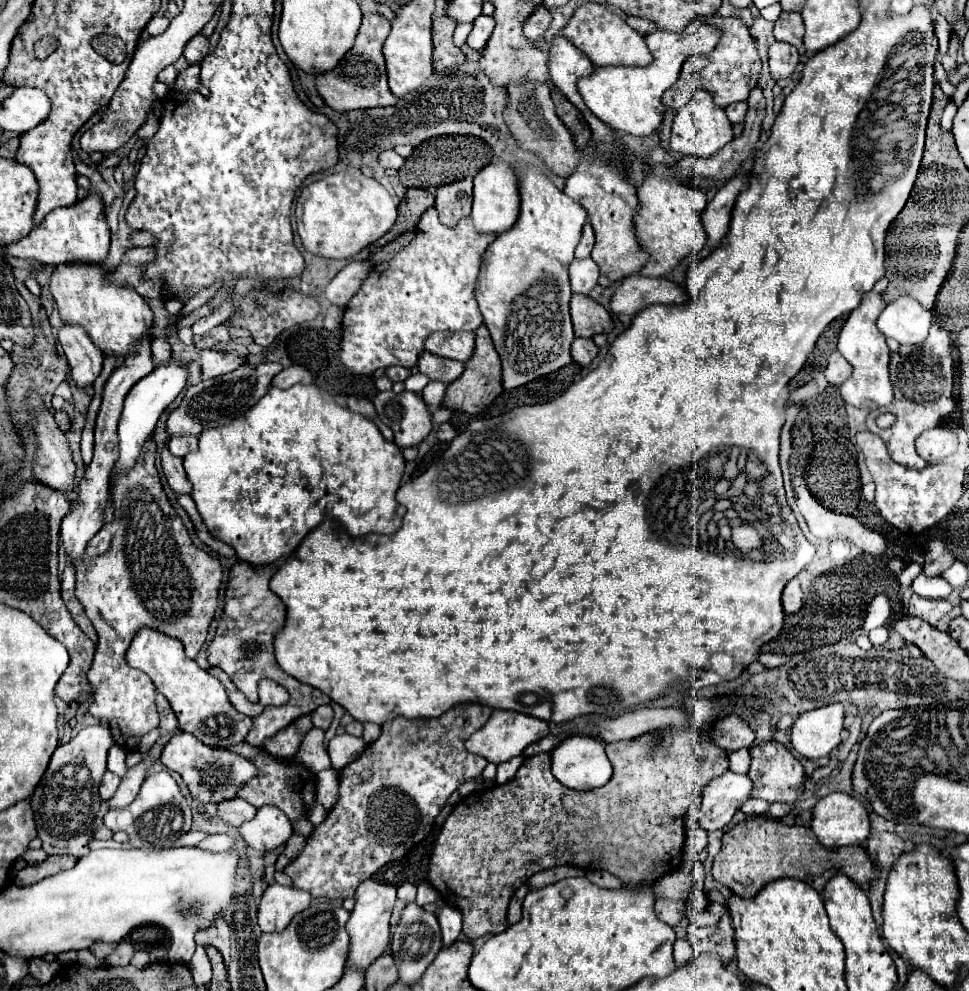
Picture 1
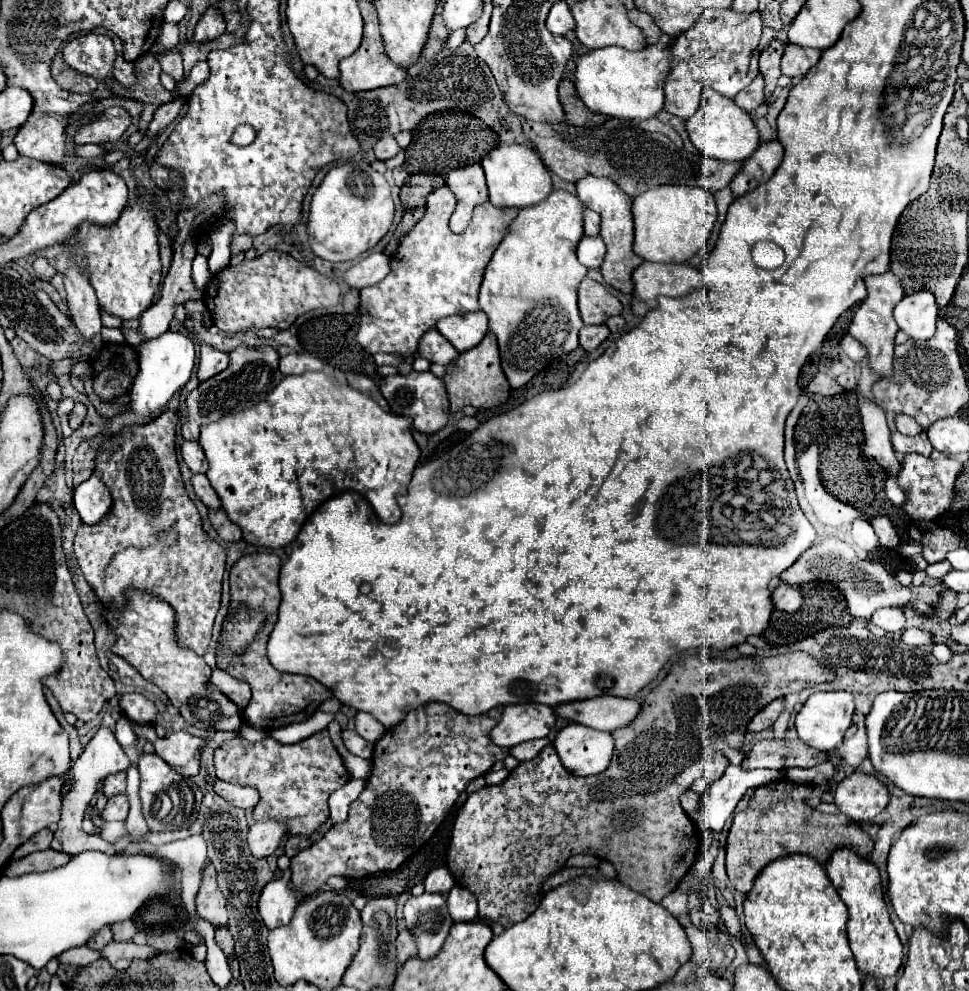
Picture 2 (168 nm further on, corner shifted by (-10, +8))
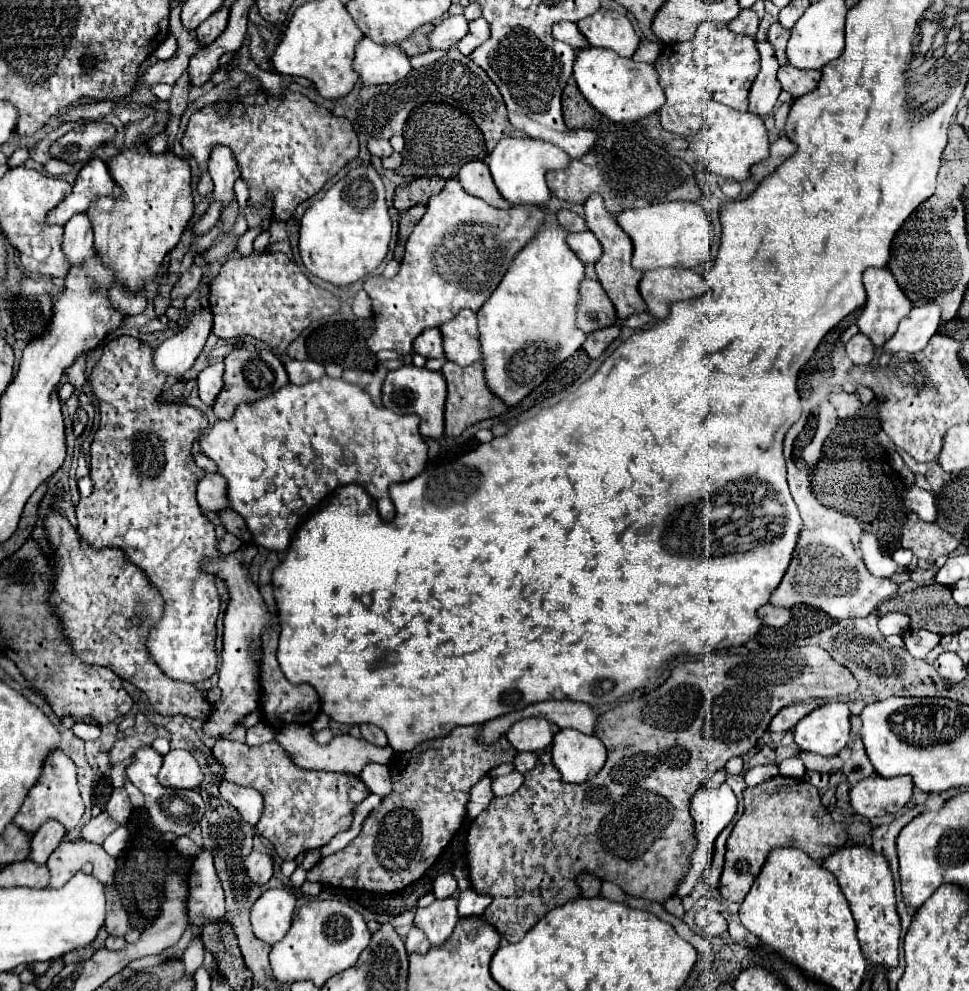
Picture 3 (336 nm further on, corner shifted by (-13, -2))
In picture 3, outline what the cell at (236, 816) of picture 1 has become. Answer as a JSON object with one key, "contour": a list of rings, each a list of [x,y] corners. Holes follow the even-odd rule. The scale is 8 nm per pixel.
{"contour":[[[223,780],[219,784],[219,792],[221,792],[223,800],[227,800],[233,808],[237,808],[237,812],[243,816],[243,820],[247,824],[251,824],[251,826],[257,824],[261,810],[263,810],[263,798],[257,790],[243,788],[243,786],[237,786],[233,782]]]}

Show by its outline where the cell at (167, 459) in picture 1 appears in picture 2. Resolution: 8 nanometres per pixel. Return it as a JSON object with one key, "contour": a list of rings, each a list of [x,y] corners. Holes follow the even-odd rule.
{"contour":[[[192,474],[192,486],[194,486],[194,492],[196,492],[196,496],[204,502],[204,506],[208,506],[208,508],[220,508],[220,498],[216,496],[216,492],[214,492],[214,488],[210,486],[210,482],[208,482],[208,478],[204,476],[204,474]]]}

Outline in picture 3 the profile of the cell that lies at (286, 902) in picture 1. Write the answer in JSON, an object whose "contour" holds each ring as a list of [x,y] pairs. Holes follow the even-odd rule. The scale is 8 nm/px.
{"contour":[[[289,888],[263,892],[251,908],[251,926],[255,936],[271,946],[279,942],[291,928],[295,902],[297,898]]]}

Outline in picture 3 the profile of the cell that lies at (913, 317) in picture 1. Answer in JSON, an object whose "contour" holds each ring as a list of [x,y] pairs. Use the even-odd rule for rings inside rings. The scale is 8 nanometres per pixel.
{"contour":[[[925,304],[913,308],[907,318],[899,322],[893,340],[885,342],[883,352],[909,352],[915,354],[927,346],[931,336],[937,332],[941,324],[941,308],[937,304]]]}

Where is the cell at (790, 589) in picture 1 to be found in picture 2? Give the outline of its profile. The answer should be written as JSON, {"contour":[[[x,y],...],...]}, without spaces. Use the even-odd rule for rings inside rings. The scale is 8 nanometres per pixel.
{"contour":[[[780,584],[774,590],[774,604],[776,610],[784,610],[784,612],[796,612],[804,602],[804,592],[800,586],[792,586],[792,584]]]}

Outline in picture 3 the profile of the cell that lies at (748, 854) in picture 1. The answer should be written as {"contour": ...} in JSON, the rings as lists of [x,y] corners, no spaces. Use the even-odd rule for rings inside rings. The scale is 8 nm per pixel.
{"contour":[[[775,776],[759,786],[745,788],[743,802],[745,812],[727,838],[725,866],[719,880],[719,892],[725,900],[743,902],[753,880],[763,868],[769,850],[775,846],[801,848],[813,860],[825,860],[837,848],[847,844],[847,832],[843,824],[831,820],[829,812],[821,804],[817,788],[801,778]]]}

